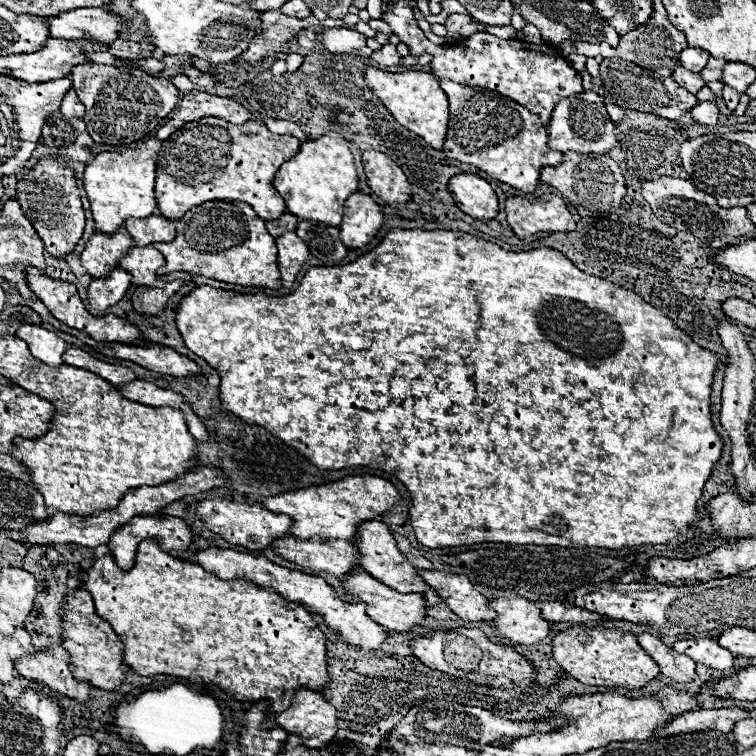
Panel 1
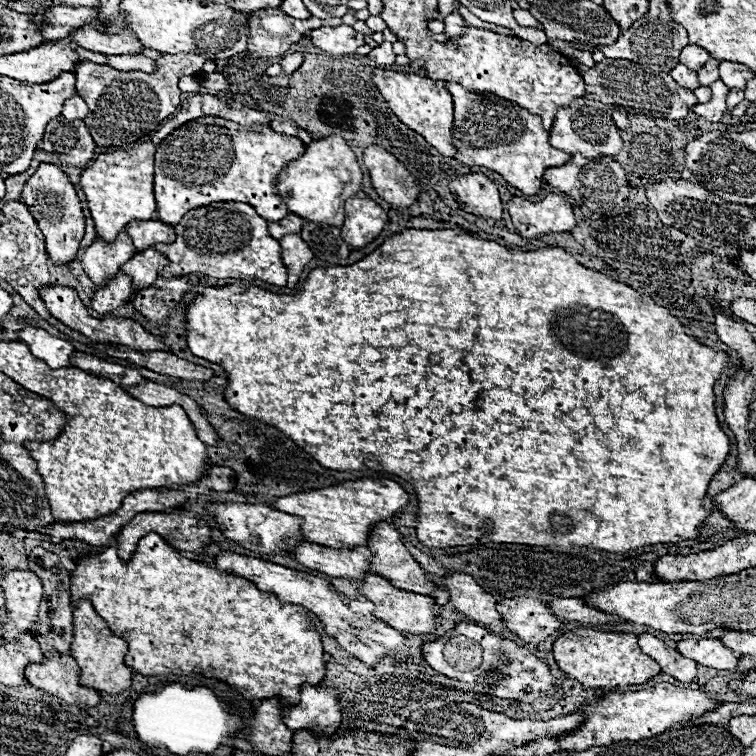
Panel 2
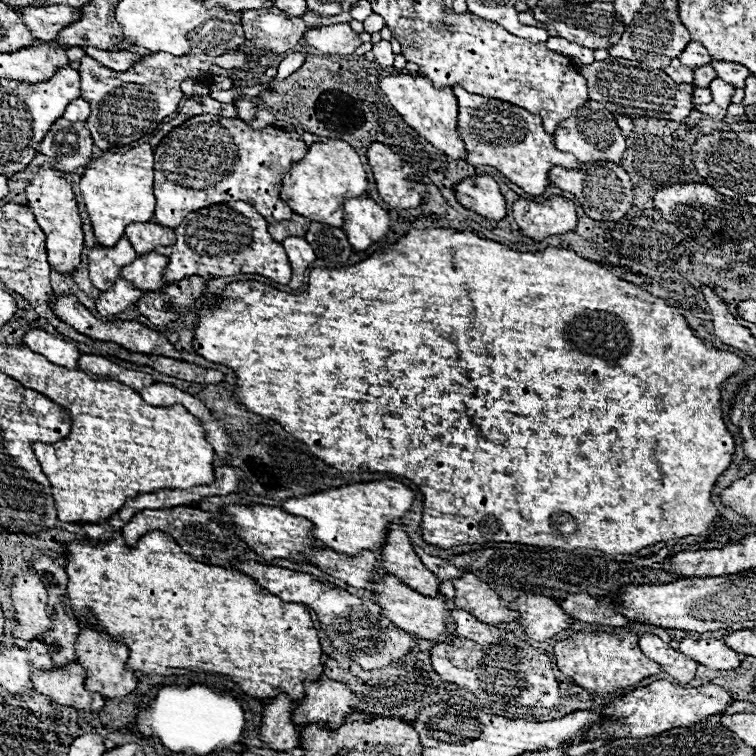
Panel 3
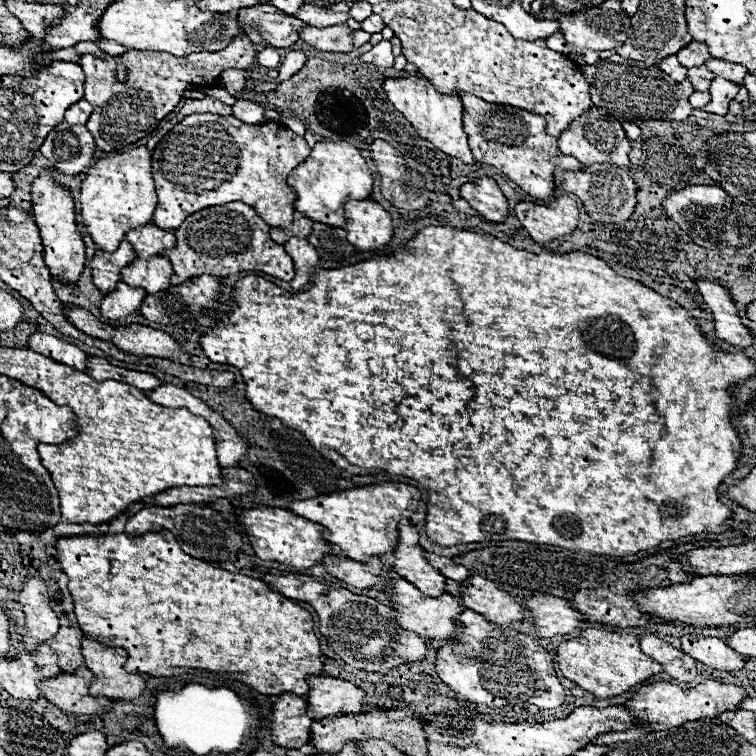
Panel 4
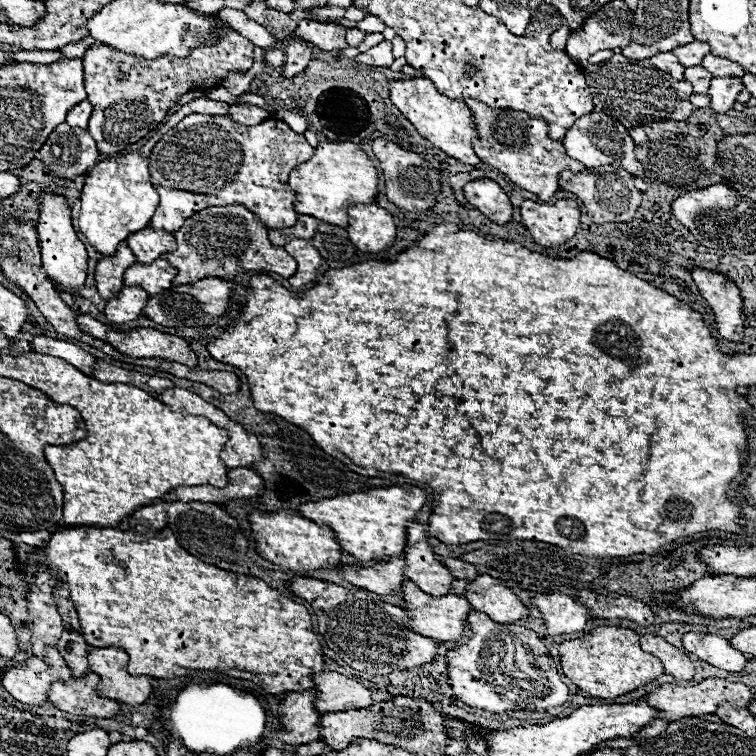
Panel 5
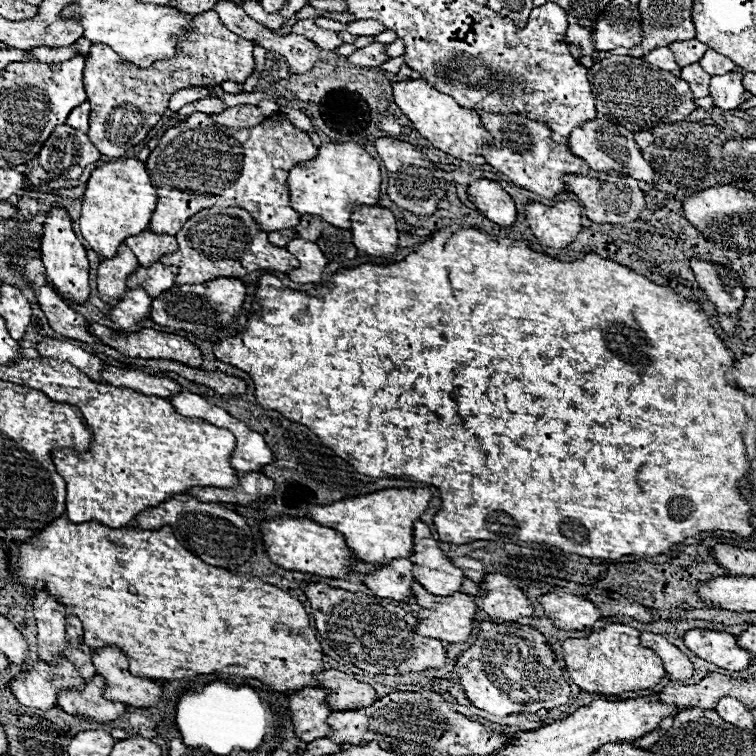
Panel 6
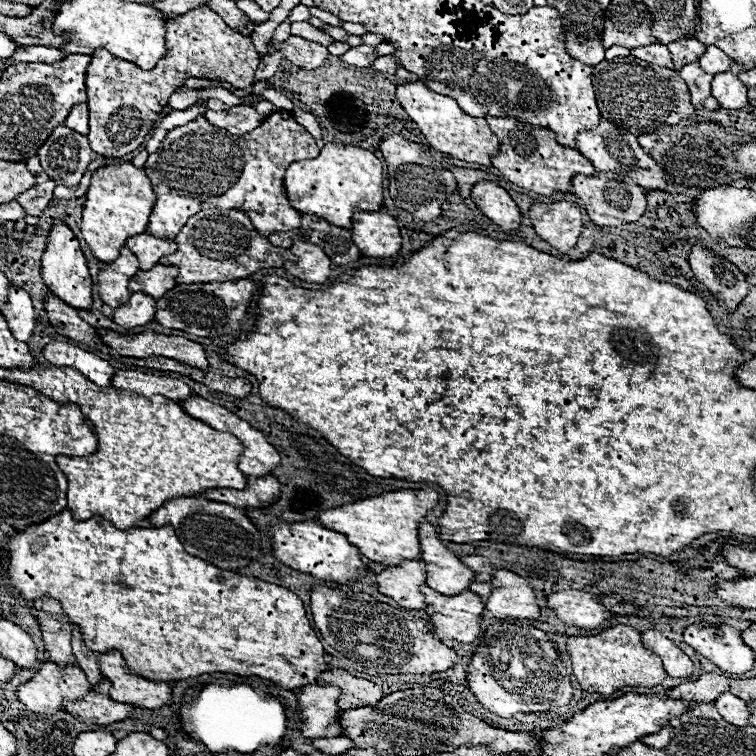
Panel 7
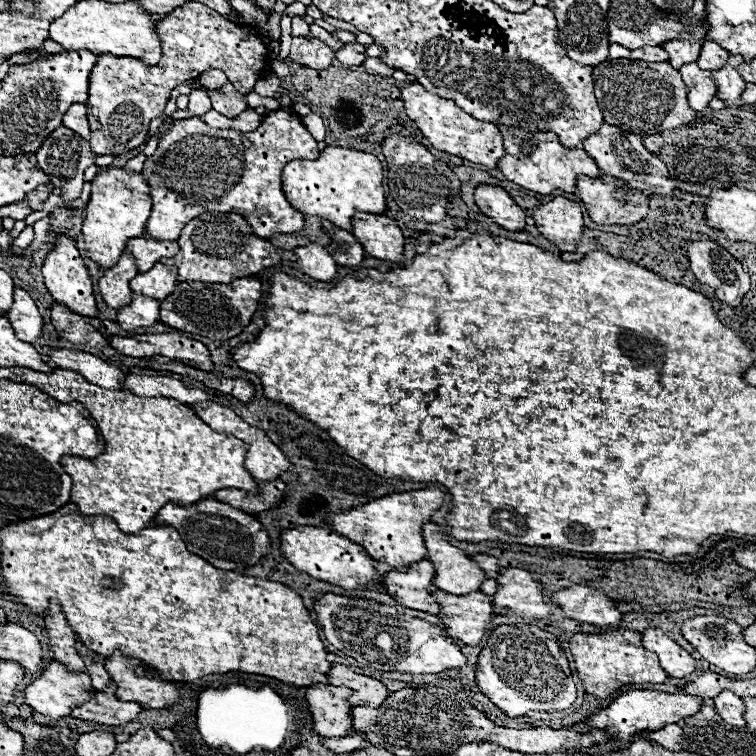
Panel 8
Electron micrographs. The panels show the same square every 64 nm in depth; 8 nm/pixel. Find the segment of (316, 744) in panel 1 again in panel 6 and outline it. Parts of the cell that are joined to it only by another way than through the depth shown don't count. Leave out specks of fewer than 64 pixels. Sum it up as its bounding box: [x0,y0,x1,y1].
[316,670,376,710]

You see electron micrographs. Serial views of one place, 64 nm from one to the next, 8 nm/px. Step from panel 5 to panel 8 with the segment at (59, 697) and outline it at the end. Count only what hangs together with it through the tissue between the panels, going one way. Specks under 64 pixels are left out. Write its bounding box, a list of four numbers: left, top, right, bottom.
[72,684,142,726]

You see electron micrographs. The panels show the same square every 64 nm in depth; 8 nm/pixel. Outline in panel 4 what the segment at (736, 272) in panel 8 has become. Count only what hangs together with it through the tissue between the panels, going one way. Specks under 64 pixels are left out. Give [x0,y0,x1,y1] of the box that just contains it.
[696,278,752,348]

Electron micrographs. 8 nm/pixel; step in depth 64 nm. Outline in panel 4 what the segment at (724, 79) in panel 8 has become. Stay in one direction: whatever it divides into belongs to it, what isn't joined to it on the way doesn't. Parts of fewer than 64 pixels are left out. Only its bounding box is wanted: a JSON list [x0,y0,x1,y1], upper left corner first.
[704,78,740,116]

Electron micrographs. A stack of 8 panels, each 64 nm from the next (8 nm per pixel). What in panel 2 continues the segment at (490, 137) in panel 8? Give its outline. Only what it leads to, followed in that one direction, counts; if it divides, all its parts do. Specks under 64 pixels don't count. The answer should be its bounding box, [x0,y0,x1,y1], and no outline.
[372,70,456,158]

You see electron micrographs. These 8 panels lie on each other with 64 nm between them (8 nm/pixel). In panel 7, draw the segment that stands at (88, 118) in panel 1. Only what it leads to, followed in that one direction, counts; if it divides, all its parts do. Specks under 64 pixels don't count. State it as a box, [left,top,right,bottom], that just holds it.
[86,6,260,158]

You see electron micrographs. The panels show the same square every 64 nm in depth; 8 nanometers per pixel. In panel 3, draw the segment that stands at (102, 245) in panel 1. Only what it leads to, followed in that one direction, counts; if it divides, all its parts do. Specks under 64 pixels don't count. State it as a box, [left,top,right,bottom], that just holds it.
[88,236,136,290]

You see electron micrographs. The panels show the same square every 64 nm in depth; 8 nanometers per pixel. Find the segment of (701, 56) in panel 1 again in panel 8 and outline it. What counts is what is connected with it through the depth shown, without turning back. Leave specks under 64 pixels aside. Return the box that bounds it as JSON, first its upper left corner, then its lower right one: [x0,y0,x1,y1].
[664,40,700,68]

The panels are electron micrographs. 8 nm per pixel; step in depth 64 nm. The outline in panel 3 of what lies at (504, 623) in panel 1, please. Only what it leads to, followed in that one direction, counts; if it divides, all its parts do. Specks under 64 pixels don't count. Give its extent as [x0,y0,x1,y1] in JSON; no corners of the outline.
[508,594,574,642]

